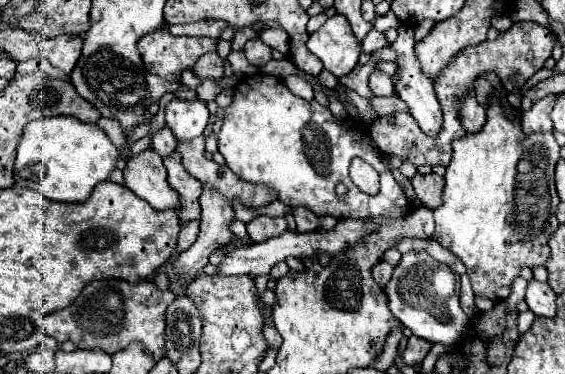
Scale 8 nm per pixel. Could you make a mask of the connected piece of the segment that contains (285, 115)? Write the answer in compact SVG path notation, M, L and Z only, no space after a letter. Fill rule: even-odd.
M254 74L244 78L236 90L232 104L224 108L224 122L222 130L218 134L218 152L224 156L226 164L234 174L240 178L252 182L252 184L266 184L278 192L278 200L282 200L286 206L294 208L298 204L310 208L316 216L334 216L338 220L344 218L366 218L366 216L390 216L390 218L400 218L408 214L408 200L404 190L398 186L394 180L390 168L384 162L372 162L372 160L382 160L380 154L372 148L370 134L364 126L354 124L352 120L336 120L332 112L324 106L320 106L316 100L308 102L302 100L300 96L294 96L282 78L268 76L268 74ZM344 122L350 122L350 128L344 128ZM352 158L364 158L382 180L382 188L378 194L370 196L364 194L348 176L348 168ZM336 184L344 184L348 188L344 198L338 198L334 188Z

